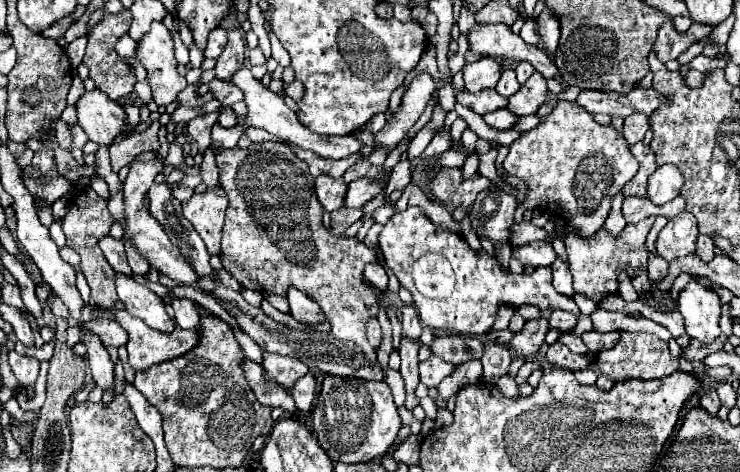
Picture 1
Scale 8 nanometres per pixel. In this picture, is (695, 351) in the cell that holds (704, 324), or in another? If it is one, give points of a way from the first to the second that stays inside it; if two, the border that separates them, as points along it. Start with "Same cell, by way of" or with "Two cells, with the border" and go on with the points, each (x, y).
Two cells, with the border (692, 339), (699, 340), (703, 344), (710, 344), (719, 334), (722, 334)

